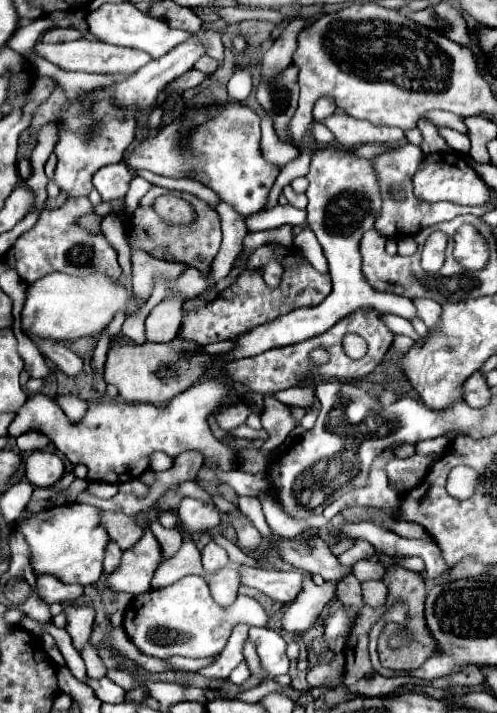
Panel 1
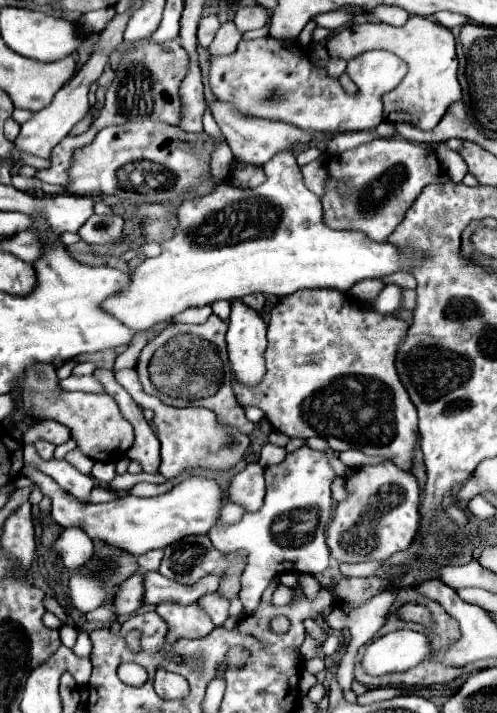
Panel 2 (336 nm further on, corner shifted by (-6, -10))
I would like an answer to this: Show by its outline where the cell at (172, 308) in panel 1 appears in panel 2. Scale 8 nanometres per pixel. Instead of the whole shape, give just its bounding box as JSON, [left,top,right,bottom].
[20,364,134,462]

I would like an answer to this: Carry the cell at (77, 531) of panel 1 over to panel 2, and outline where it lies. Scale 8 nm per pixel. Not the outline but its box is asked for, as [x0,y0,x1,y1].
[24,464,224,554]

